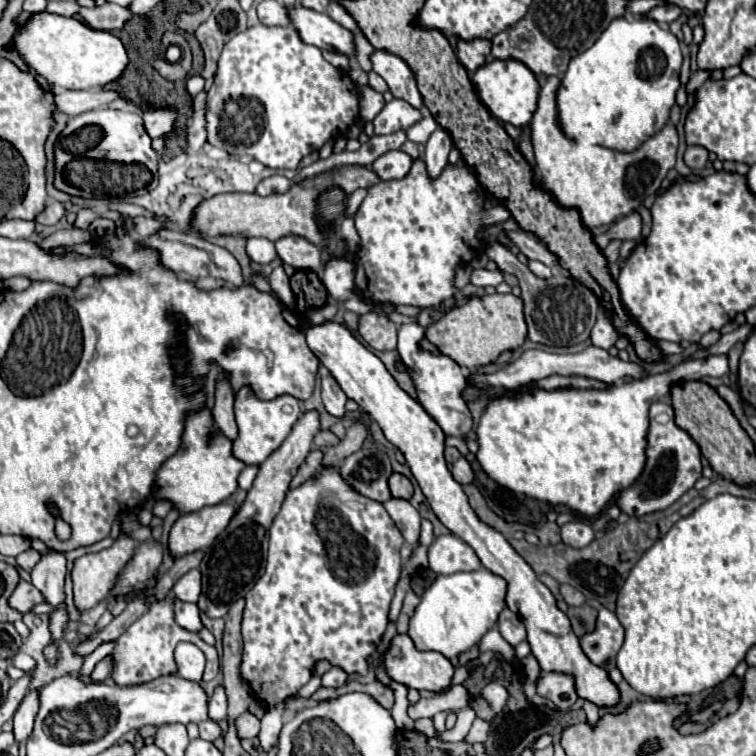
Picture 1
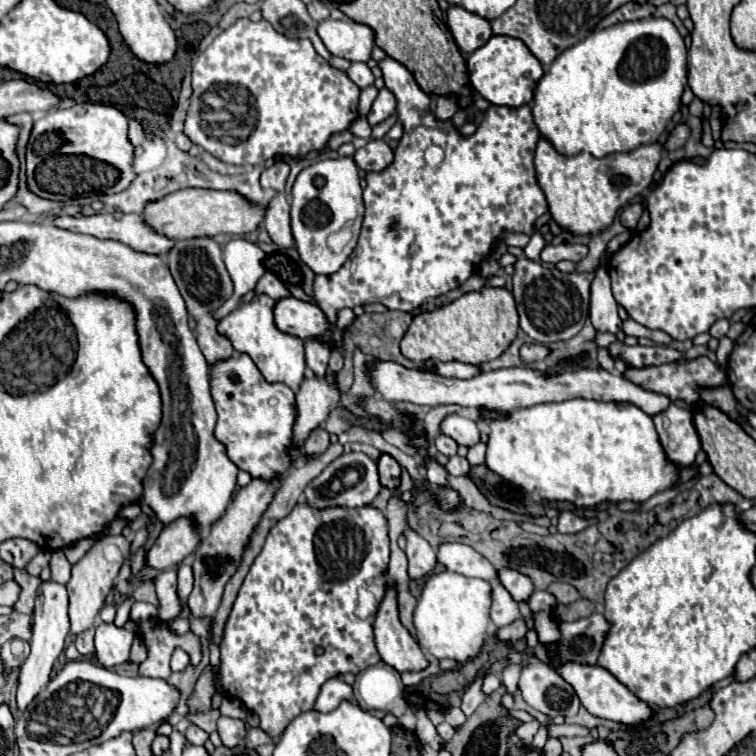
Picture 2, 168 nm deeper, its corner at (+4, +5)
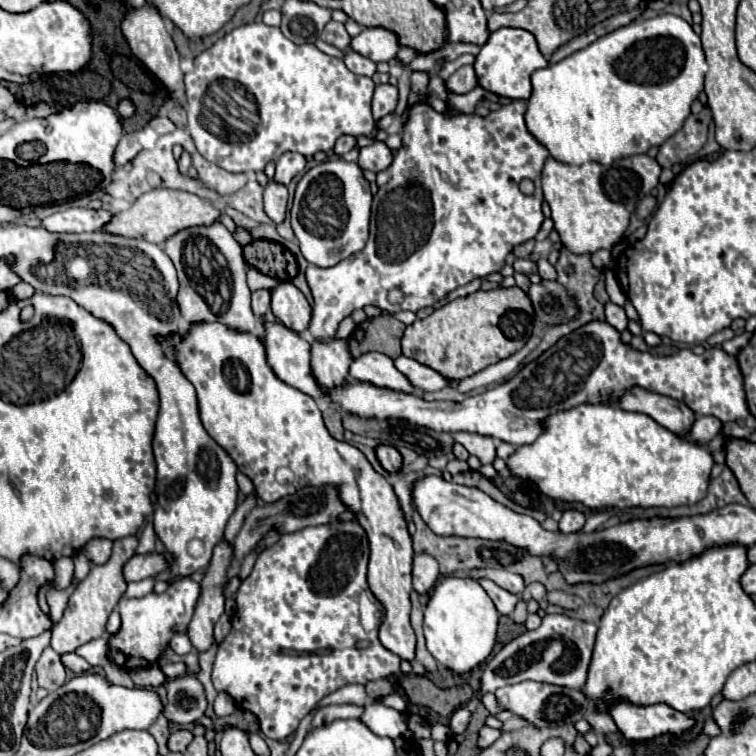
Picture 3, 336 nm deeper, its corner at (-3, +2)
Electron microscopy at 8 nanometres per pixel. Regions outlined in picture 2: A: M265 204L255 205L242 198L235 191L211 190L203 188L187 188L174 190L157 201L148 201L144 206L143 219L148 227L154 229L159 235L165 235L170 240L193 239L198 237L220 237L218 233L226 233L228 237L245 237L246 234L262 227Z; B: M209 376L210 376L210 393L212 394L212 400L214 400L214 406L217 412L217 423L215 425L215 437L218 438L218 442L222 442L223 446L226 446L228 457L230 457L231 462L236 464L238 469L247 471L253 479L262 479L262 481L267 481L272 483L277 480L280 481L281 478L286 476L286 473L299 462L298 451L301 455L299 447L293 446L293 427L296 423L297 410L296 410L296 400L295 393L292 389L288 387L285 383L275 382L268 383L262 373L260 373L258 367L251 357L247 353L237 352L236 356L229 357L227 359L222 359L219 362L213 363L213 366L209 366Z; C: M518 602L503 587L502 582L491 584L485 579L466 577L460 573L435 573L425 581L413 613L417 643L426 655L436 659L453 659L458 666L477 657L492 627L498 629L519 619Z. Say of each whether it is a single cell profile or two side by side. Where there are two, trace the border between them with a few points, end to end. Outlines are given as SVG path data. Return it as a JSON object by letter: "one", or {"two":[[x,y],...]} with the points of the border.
{"A":"one","B":"one","C":{"two":[[491,584],[489,616],[492,624]]}}

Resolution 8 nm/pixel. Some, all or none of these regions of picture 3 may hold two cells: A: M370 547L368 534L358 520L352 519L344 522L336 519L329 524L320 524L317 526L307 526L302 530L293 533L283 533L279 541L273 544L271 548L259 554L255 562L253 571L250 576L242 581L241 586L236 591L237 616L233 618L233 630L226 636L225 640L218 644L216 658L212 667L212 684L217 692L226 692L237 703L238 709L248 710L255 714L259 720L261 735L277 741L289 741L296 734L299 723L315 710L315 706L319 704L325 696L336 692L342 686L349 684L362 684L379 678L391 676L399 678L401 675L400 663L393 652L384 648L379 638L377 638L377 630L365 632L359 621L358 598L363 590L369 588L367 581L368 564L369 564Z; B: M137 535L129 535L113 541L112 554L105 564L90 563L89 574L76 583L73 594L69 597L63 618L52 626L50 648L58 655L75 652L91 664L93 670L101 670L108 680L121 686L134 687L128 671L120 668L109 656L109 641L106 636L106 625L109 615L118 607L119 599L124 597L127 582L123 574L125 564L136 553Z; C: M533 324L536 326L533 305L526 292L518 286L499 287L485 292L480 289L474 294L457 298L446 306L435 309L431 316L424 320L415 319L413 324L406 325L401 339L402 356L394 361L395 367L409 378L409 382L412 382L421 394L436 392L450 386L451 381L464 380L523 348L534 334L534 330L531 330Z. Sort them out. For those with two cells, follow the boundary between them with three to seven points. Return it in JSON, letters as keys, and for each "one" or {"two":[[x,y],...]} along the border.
{"A":"one","B":{"two":[[105,635],[103,634],[87,641],[74,651]]},"C":{"two":[[402,355],[412,357],[436,369],[452,380]]}}

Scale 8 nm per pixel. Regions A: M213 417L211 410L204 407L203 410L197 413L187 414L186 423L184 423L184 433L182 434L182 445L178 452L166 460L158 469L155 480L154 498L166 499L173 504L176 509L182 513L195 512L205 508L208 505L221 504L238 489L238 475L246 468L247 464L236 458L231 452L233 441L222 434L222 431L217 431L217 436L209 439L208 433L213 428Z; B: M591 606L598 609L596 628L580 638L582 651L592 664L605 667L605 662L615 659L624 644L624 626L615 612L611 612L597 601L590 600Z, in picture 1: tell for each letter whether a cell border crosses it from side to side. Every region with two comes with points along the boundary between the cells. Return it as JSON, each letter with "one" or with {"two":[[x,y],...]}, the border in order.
{"A":"one","B":"one"}

